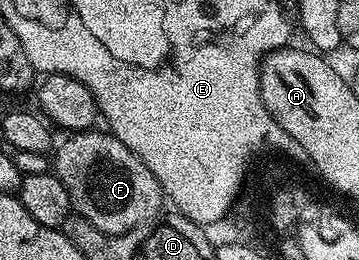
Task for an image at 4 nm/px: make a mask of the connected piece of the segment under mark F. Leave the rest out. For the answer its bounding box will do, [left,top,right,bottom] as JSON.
[52,128,164,234]

